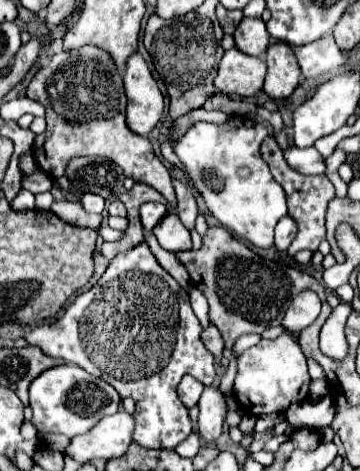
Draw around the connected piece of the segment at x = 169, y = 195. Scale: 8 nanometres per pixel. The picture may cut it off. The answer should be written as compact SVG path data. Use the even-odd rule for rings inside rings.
M83 47L75 53L55 53L55 57L31 79L27 97L43 103L47 109L47 129L43 133L45 165L41 167L45 173L53 177L63 175L65 165L71 157L107 157L125 171L125 177L157 189L171 205L171 211L175 211L177 199L171 173L155 157L151 141L147 137L131 133L125 125L123 79L107 53L97 47Z

